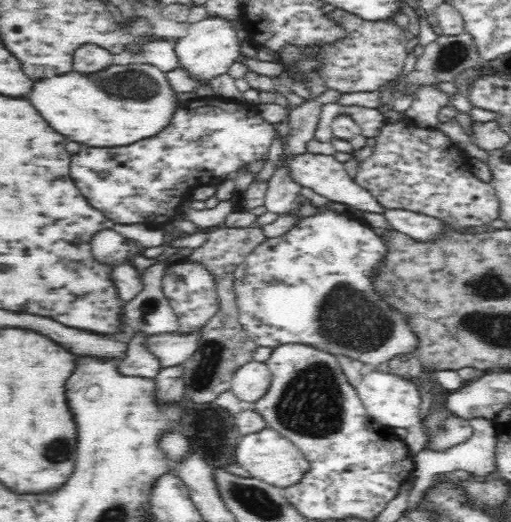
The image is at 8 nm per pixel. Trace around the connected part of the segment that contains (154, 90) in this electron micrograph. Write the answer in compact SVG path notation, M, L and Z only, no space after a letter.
M112 64L104 70L88 74L64 72L58 76L41 77L32 80L28 102L36 108L40 118L60 136L70 142L86 144L91 147L125 145L160 132L168 122L172 109L179 104L170 91L164 73L148 64Z

